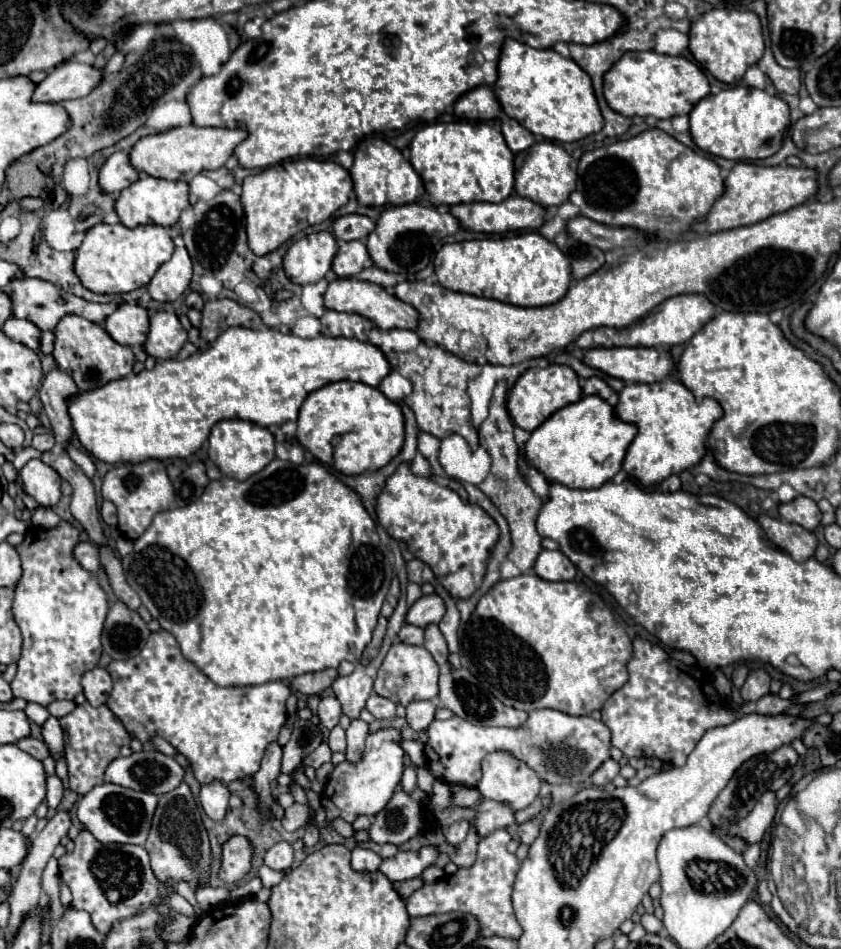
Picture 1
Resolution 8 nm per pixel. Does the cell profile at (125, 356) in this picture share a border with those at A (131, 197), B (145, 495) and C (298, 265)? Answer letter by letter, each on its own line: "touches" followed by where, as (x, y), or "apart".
A: apart
B: apart
C: apart

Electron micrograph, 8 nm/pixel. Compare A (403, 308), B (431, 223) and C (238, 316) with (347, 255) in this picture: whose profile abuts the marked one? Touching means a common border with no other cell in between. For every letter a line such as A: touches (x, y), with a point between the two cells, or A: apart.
A: touches (347, 277)
B: touches (368, 253)
C: apart

